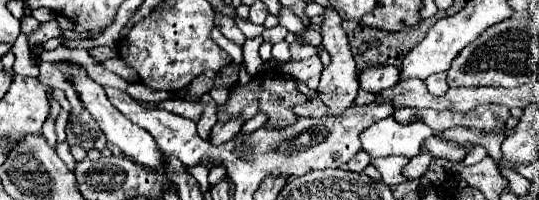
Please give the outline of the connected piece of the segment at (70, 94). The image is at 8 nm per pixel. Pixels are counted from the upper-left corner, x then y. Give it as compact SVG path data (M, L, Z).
M43 62L39 65L39 81L52 89L61 89L67 95L71 107L73 107L73 113L79 113L81 111L81 103L79 103L79 95L75 93L75 89L71 87L71 83L67 83L66 76L53 65L53 63Z

